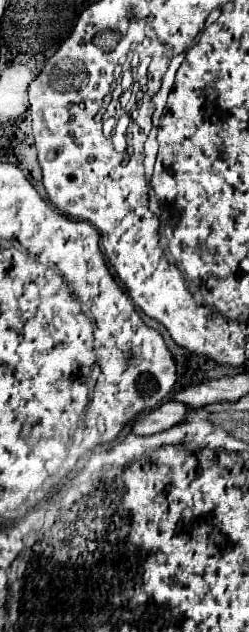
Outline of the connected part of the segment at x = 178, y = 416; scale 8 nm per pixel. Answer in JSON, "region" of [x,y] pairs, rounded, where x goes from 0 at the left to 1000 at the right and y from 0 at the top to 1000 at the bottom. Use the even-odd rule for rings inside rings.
{"region":[[[671,634],[671,638],[639,641],[631,647],[558,657],[534,666],[534,679],[526,682],[542,688],[614,688],[614,685],[663,682],[663,679],[727,669],[743,663],[751,647],[759,644],[743,644],[743,641],[711,641],[703,634]]]}

